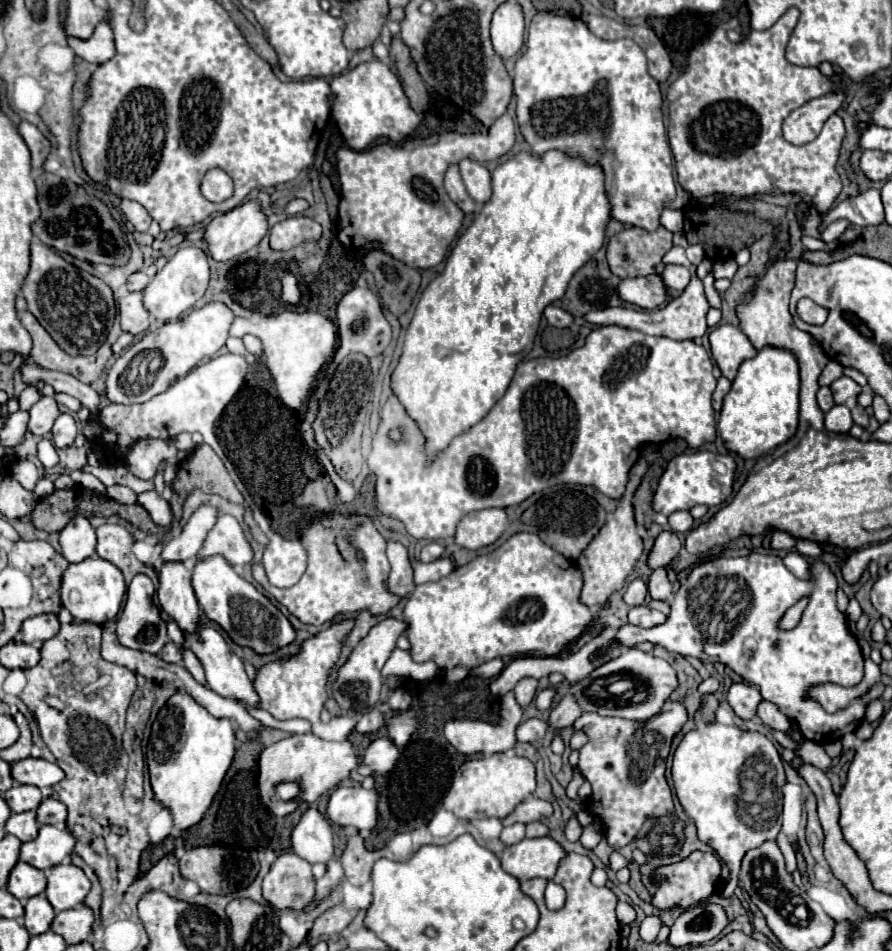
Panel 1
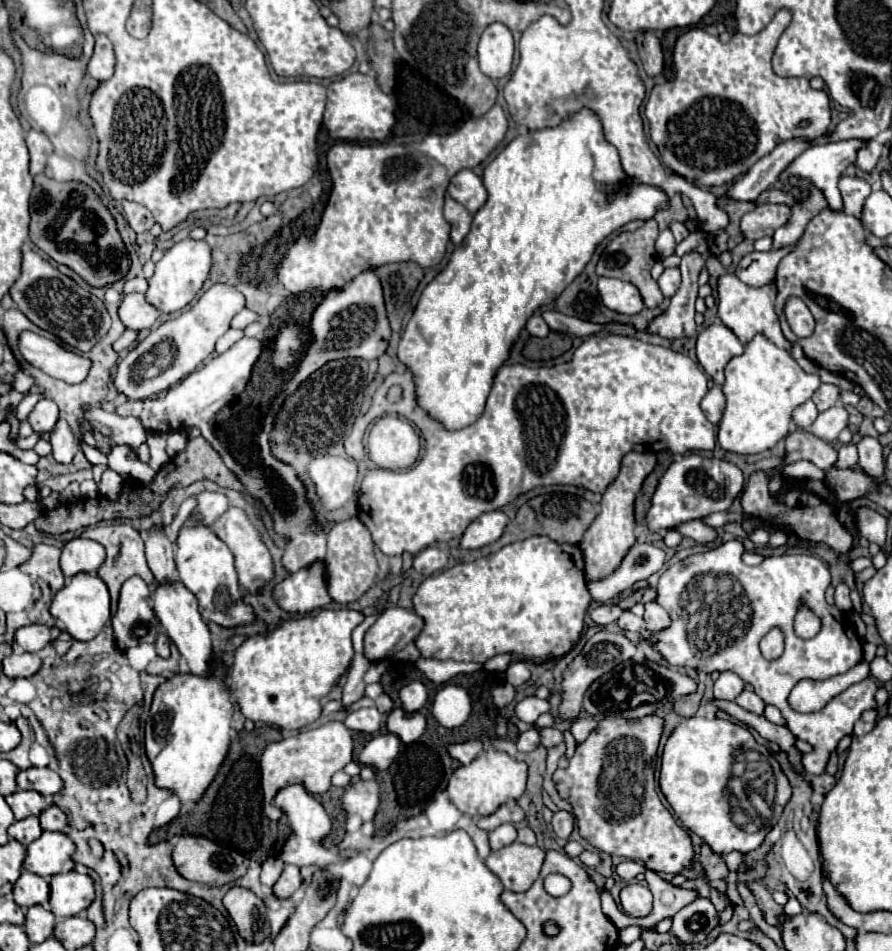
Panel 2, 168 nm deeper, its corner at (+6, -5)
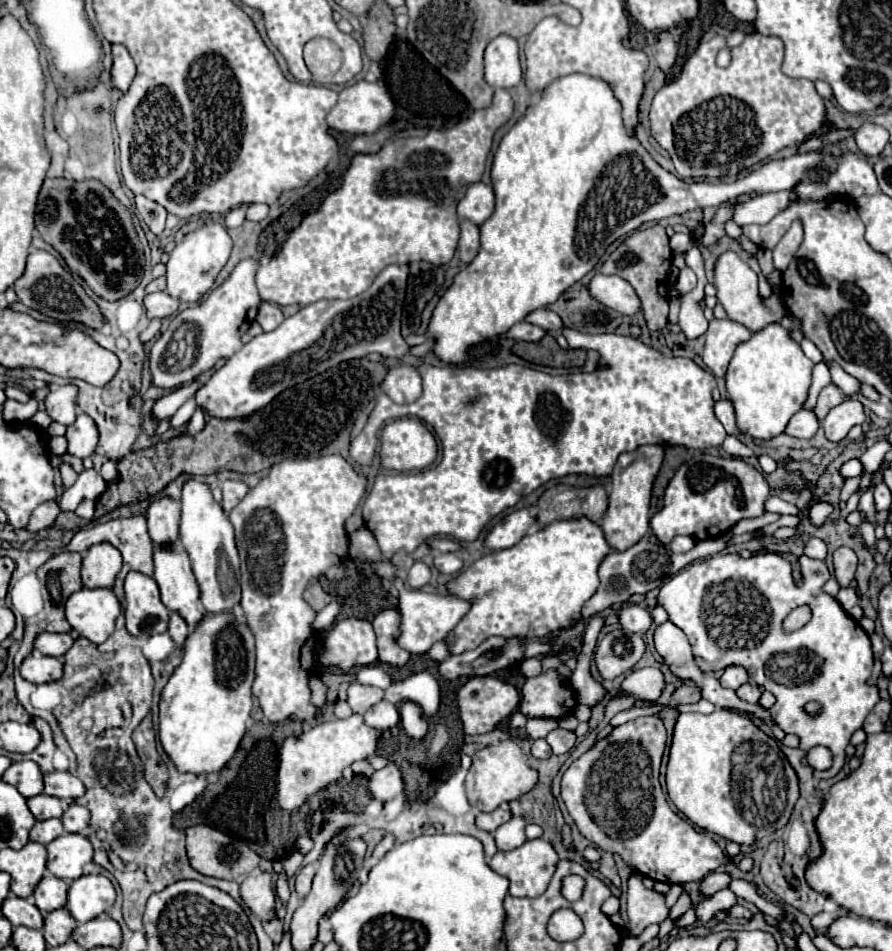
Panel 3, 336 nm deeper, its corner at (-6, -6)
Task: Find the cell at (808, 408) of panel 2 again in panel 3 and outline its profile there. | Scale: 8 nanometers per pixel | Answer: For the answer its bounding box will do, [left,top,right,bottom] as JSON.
[784,410,820,438]

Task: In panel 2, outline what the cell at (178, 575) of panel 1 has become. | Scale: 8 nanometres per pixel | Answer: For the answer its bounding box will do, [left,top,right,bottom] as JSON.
[146,527,176,585]

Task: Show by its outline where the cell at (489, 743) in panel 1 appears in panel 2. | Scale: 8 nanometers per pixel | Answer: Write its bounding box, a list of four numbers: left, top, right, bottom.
[448,739,482,765]

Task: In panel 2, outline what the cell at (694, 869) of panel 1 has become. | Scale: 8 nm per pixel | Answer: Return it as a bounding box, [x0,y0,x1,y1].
[620,883,652,917]

